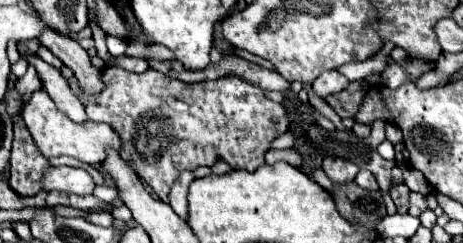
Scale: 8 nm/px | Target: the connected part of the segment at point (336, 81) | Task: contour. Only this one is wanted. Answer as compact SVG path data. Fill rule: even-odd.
M329 70L329 72L323 72L319 74L319 78L311 84L313 86L313 92L319 96L319 98L325 98L333 92L339 92L341 88L345 88L349 84L349 80L345 76L341 76L337 70Z

